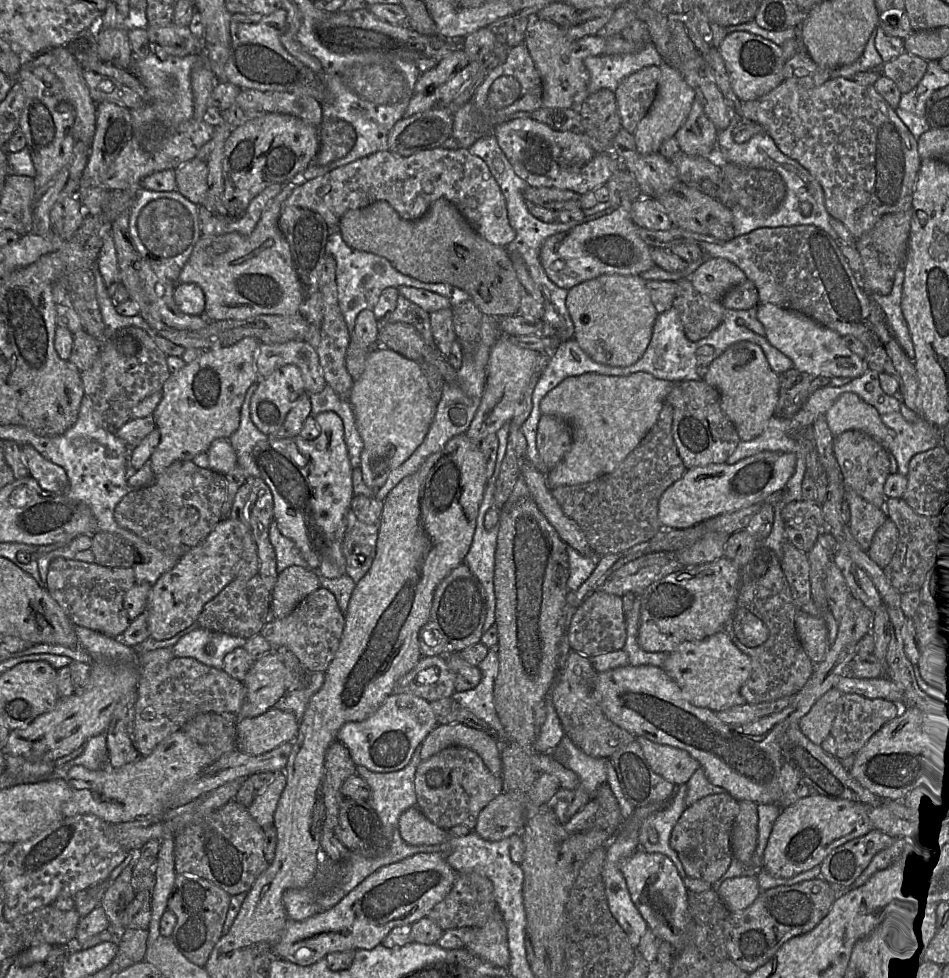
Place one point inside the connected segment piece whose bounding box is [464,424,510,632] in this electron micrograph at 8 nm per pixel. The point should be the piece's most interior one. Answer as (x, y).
(480, 559)

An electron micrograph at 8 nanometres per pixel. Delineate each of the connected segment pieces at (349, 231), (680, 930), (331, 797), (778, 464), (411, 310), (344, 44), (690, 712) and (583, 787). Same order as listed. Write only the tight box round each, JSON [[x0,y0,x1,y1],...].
[[339,198,520,317],[621,849,691,952],[322,741,357,830],[658,451,795,529],[387,294,436,347],[314,9,462,73],[594,596,873,804],[555,736,608,821]]

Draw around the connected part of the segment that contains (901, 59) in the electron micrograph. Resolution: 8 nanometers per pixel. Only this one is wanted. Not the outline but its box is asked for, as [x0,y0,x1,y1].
[882,52,928,94]

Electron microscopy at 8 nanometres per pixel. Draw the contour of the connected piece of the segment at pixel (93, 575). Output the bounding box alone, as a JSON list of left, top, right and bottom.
[46,558,135,638]

